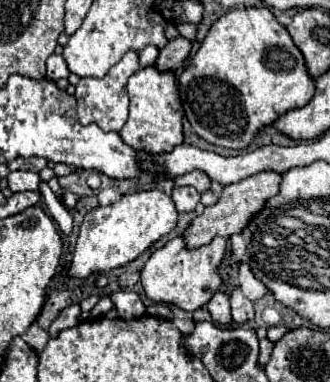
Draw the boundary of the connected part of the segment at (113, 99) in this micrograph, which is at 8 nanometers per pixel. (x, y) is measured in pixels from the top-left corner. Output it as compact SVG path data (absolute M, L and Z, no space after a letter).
M126 52L118 64L114 64L104 78L82 78L76 86L76 100L78 100L78 118L86 124L98 124L104 132L120 132L120 128L126 124L128 118L128 94L126 94L126 82L128 78L140 70L138 54Z

